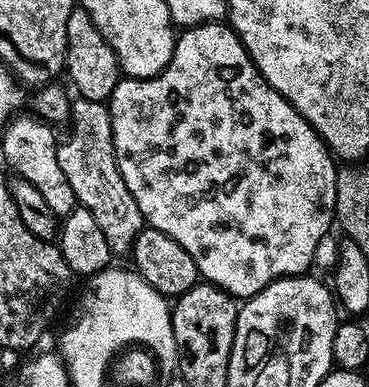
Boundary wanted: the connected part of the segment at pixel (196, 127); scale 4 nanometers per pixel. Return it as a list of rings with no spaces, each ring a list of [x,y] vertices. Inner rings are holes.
[[[211,22],[208,24],[196,24],[185,29],[186,32],[177,37],[174,42],[174,53],[170,59],[170,64],[160,74],[156,74],[147,80],[132,80],[129,78],[119,79],[118,85],[112,90],[108,101],[110,109],[110,117],[112,118],[112,138],[114,139],[114,157],[118,163],[120,174],[124,178],[124,186],[128,186],[128,190],[132,190],[132,198],[136,198],[136,206],[140,206],[140,214],[143,221],[149,227],[160,230],[164,234],[168,234],[176,242],[180,242],[180,246],[184,246],[184,250],[188,250],[188,254],[192,254],[192,262],[196,262],[198,267],[198,275],[203,281],[212,283],[218,288],[224,289],[235,298],[249,298],[256,295],[260,290],[264,290],[274,280],[280,280],[283,276],[300,276],[311,271],[310,263],[314,260],[314,255],[318,252],[318,247],[322,244],[322,239],[326,236],[326,231],[330,228],[330,223],[335,223],[336,217],[334,207],[336,206],[336,198],[338,197],[338,174],[339,165],[336,163],[335,157],[322,139],[318,137],[318,132],[310,123],[302,117],[302,115],[286,101],[283,96],[276,90],[272,90],[272,86],[268,86],[268,82],[256,70],[256,66],[250,60],[250,55],[246,53],[246,48],[240,42],[240,38],[236,35],[233,28],[226,22]]]

